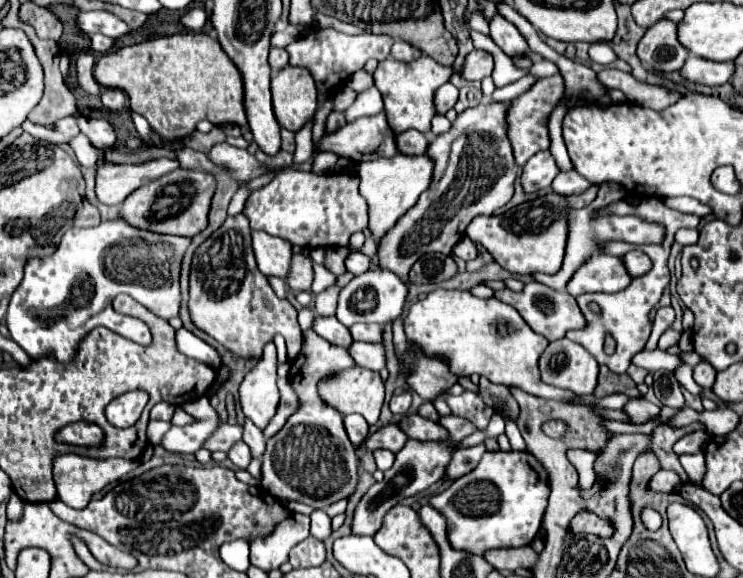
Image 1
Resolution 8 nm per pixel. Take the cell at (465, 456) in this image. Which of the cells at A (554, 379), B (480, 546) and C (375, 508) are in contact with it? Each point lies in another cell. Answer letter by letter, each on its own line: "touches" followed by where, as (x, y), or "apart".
A: apart
B: touches (471, 469)
C: touches (448, 462)

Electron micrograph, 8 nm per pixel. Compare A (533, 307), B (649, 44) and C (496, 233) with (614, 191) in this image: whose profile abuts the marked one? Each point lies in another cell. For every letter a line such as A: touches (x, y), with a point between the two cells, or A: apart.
A: touches (548, 286)
B: apart
C: touches (566, 242)

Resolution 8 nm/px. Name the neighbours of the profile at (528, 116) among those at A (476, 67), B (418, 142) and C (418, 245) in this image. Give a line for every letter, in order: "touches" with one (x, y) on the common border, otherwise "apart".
A: apart
B: apart
C: touches (509, 139)

